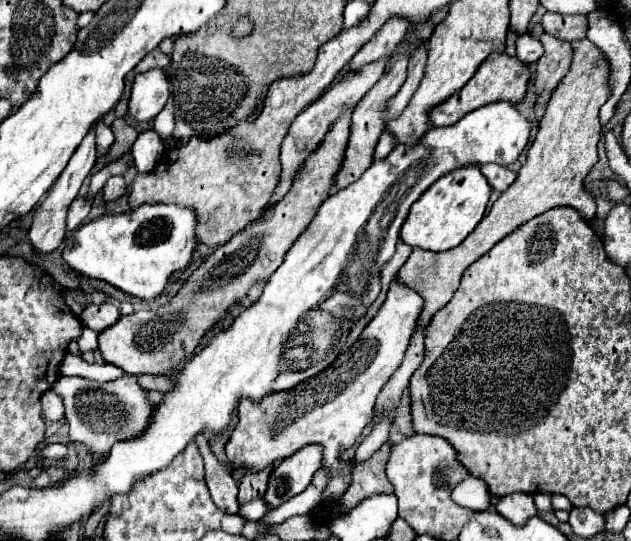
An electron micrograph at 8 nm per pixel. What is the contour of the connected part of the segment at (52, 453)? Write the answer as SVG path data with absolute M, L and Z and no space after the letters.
M44 443L40 451L42 451L42 457L60 461L60 459L64 459L64 455L66 455L66 445L60 445L60 443Z

